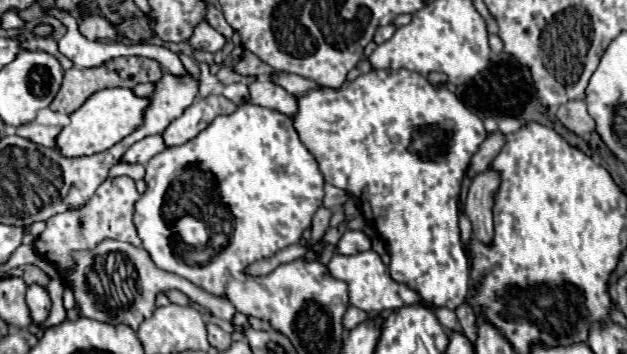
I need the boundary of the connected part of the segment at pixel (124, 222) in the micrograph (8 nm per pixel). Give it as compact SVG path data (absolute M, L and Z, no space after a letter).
M129 176L107 178L97 188L95 196L81 210L69 210L47 220L47 228L35 238L37 254L43 260L59 266L61 270L73 270L77 266L73 260L73 252L95 248L101 240L111 238L111 240L129 242L133 246L141 246L141 240L133 226L133 208L137 200L139 192L135 188L135 180L129 180Z

